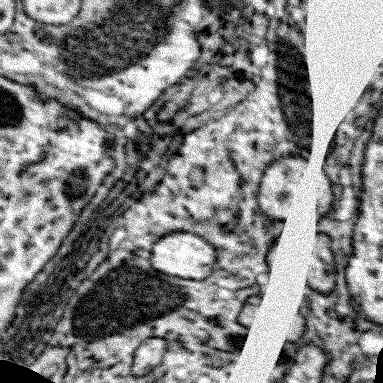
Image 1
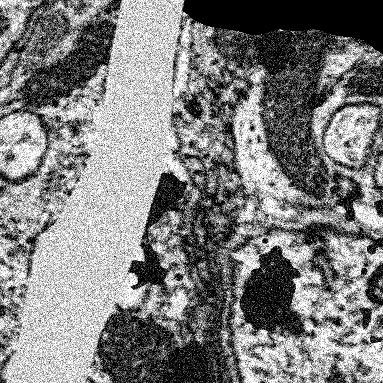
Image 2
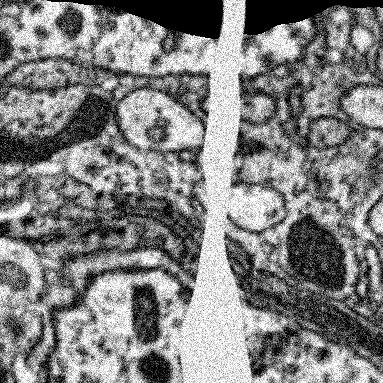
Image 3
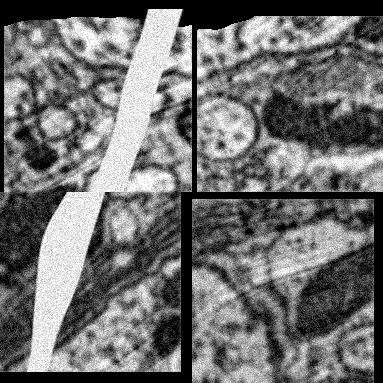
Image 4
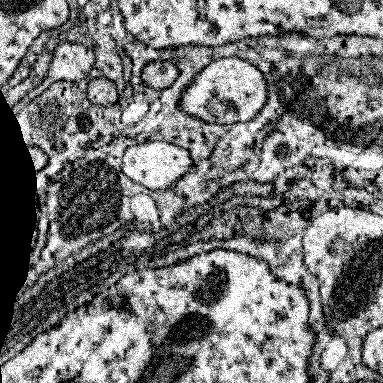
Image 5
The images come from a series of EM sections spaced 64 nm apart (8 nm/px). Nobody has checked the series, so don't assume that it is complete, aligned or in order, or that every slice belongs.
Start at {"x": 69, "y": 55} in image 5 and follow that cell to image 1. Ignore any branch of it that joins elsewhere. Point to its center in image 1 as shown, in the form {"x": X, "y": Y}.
{"x": 306, "y": 372}

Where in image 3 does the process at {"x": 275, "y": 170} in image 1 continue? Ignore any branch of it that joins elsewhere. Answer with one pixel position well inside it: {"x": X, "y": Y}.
{"x": 149, "y": 120}

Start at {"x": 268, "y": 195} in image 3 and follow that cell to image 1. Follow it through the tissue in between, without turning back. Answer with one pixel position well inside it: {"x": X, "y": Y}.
{"x": 182, "y": 256}

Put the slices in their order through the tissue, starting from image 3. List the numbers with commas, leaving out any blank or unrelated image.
3, 5, 4, 2, 1

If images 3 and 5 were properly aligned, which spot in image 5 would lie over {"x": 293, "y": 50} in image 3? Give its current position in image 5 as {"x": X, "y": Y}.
{"x": 127, "y": 14}

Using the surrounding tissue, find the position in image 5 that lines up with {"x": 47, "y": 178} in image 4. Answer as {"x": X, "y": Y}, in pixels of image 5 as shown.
{"x": 90, "y": 146}

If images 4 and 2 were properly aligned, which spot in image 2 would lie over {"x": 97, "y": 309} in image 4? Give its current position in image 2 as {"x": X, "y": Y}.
{"x": 224, "y": 363}

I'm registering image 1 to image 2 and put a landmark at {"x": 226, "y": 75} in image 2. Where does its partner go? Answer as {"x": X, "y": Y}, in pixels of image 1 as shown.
{"x": 227, "y": 25}

